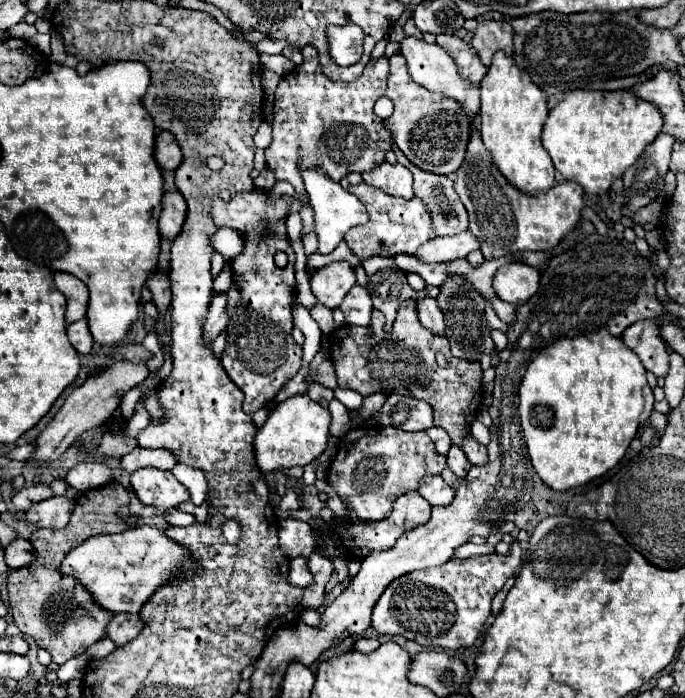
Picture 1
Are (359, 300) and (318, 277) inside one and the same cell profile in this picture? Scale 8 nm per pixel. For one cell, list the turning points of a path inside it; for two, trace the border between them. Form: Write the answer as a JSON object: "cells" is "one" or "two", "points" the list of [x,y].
{"cells":"two","points":[[339,308],[340,304],[342,303],[342,300],[344,300],[344,298],[348,295],[348,292],[351,292],[351,289],[355,286],[355,283]]}

